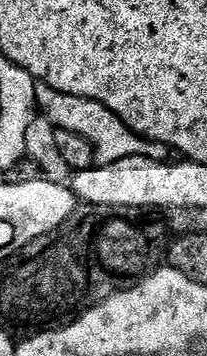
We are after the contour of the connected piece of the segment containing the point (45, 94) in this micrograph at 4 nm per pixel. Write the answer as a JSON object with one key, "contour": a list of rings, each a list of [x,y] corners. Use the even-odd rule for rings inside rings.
{"contour":[[[37,83],[36,107],[39,115],[48,119],[56,129],[70,130],[92,143],[92,152],[96,155],[96,164],[113,164],[122,162],[122,158],[150,158],[167,161],[170,150],[164,144],[156,144],[153,140],[145,140],[137,132],[131,132],[125,124],[106,106],[94,102],[90,98],[78,98],[74,94],[62,94],[62,90],[54,90],[48,84]]]}

